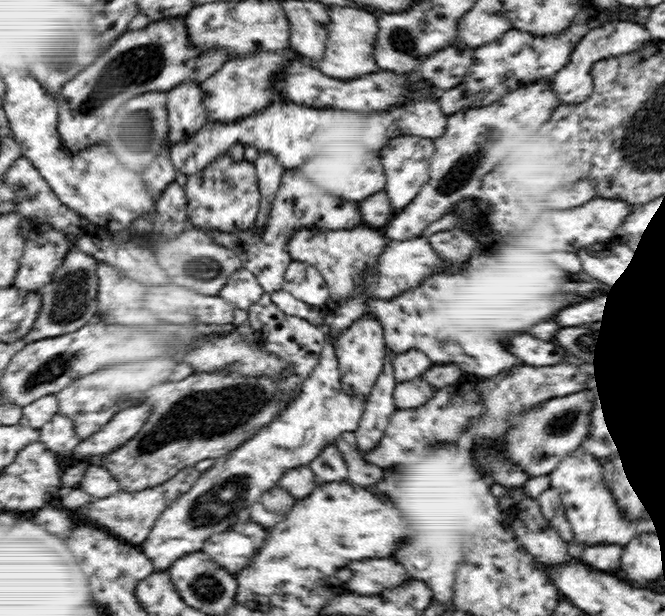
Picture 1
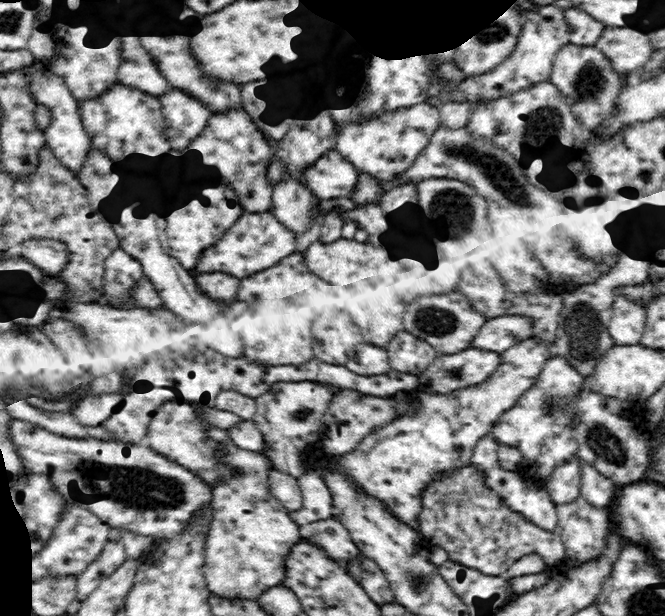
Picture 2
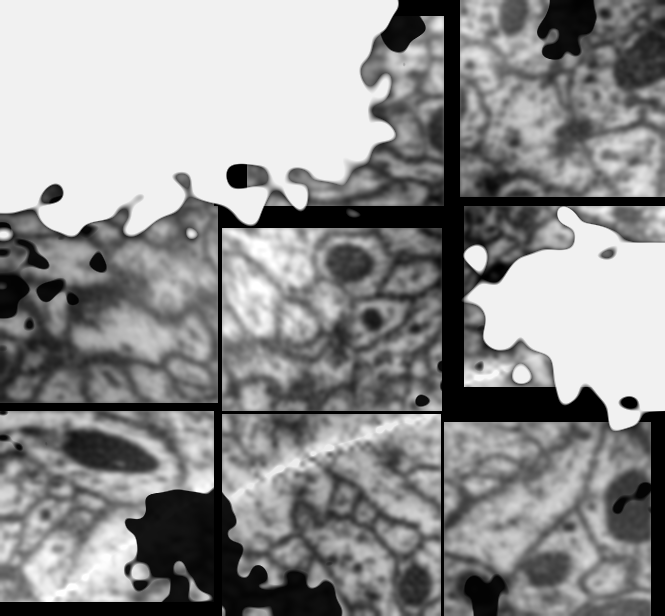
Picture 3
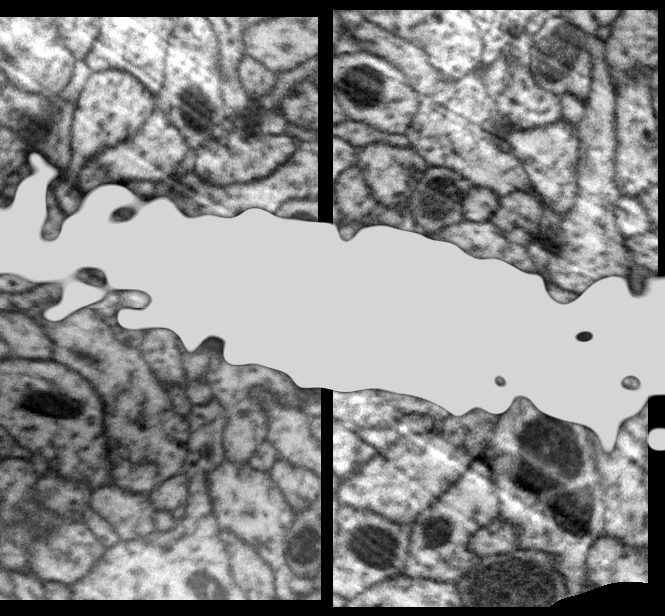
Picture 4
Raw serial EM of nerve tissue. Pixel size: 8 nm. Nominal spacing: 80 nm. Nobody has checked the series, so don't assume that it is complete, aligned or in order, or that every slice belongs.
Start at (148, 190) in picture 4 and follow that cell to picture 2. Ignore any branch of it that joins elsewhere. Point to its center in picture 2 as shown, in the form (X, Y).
(218, 286)

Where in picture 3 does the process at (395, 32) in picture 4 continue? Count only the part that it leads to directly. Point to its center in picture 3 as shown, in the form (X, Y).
(515, 22)

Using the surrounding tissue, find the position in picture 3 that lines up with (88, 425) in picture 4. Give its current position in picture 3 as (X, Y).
(168, 484)

